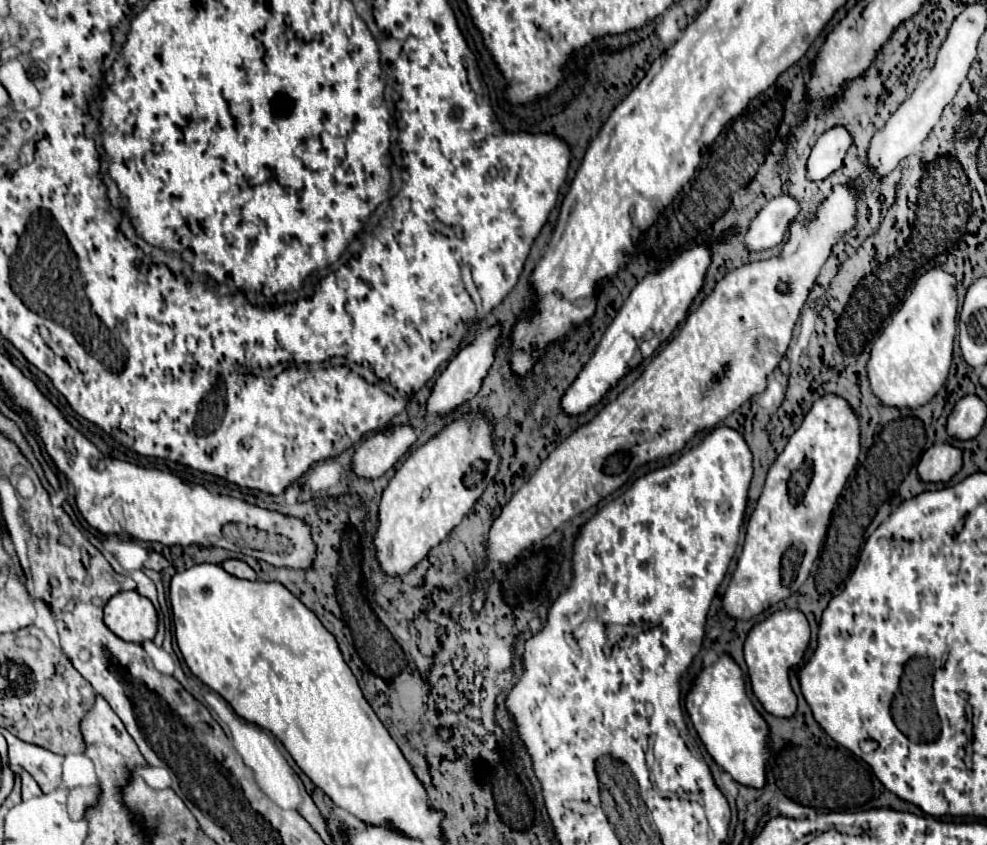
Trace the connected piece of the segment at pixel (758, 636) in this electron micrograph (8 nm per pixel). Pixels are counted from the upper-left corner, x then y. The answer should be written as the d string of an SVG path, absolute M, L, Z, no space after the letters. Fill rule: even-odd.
M778 610L750 630L744 642L744 658L748 664L752 690L766 712L778 718L794 716L798 708L798 700L790 686L788 672L790 668L802 662L808 644L810 644L810 626L800 610Z

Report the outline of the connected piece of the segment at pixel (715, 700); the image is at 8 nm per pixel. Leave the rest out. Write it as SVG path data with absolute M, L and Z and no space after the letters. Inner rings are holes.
M730 656L704 668L686 696L686 710L714 762L736 782L750 788L766 786L766 760L770 760L768 724L746 696L744 676Z

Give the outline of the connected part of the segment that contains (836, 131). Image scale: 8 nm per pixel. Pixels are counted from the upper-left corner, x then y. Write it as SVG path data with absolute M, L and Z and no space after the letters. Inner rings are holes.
M834 126L826 130L814 144L812 154L808 158L808 164L806 164L808 178L812 182L820 182L828 178L834 170L838 170L842 166L842 160L850 144L852 144L852 136L848 134L846 128Z

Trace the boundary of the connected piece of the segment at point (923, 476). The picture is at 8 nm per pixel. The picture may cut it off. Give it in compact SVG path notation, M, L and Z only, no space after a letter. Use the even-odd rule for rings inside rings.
M934 444L922 454L916 468L922 482L948 482L962 468L962 452L950 444Z

